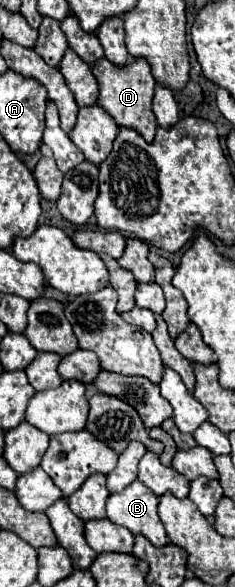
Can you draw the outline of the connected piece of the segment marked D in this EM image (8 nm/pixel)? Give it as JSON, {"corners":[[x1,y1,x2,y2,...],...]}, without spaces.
{"corners":[[100,59,92,65,92,73,100,87,100,95,98,95,100,107,108,111,108,115,118,123,118,127,134,129,144,137,144,141,152,143,156,127,158,127,154,111,152,111,152,95,154,95,156,81,152,79,148,63,144,63,144,59,134,59,132,63,124,67,112,67,108,59]]}

